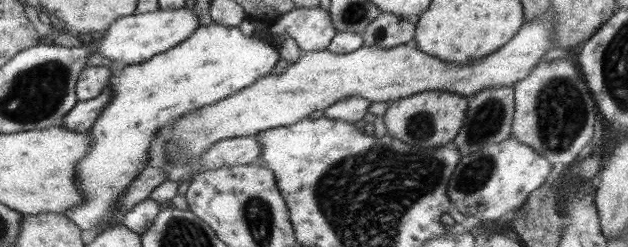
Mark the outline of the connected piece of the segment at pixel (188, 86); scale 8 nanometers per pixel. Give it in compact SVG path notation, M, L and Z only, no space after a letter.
M212 22L210 25L200 24L194 34L164 53L157 53L139 64L127 65L119 70L112 69L108 82L111 98L108 105L105 105L99 113L100 117L96 119L95 125L89 130L92 145L88 155L82 157L75 168L76 184L82 190L86 201L63 214L69 217L81 231L92 231L97 225L105 225L111 209L117 205L116 200L146 166L148 150L156 136L172 132L174 123L178 122L185 113L226 99L233 93L252 85L260 77L268 75L280 58L278 46L263 37L260 32L246 36L236 26L223 26Z

